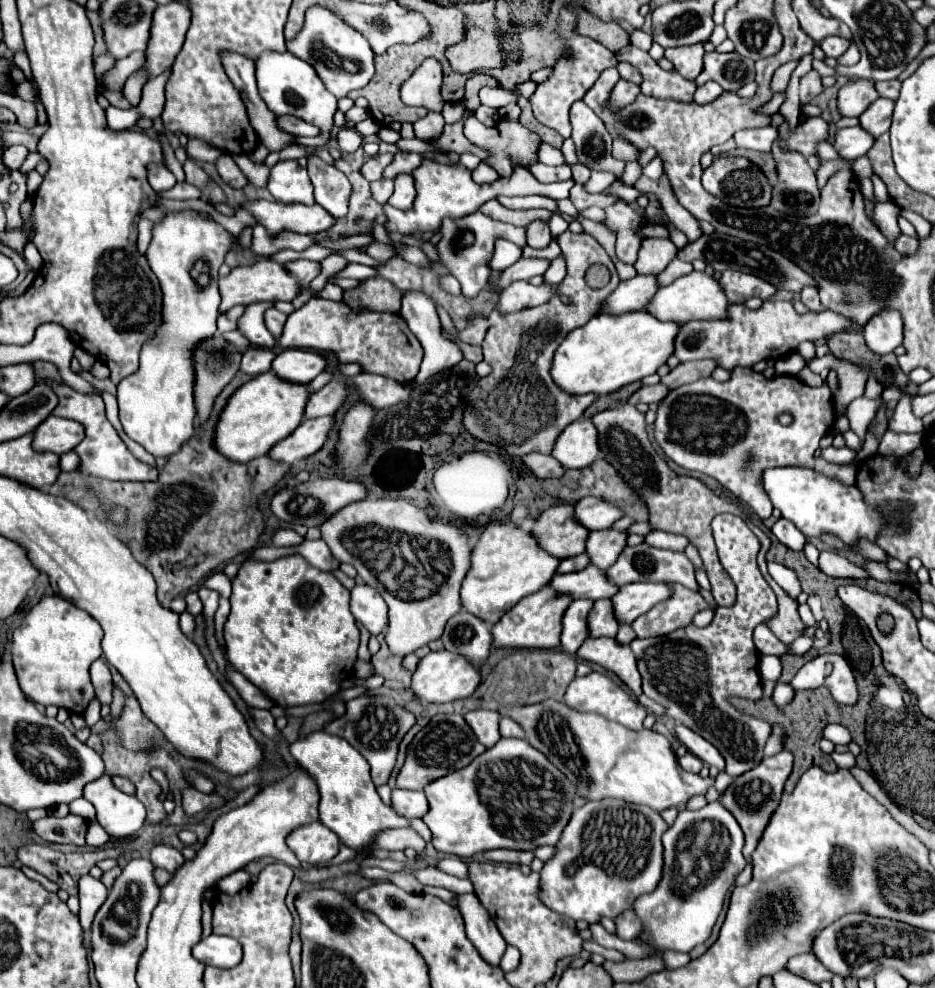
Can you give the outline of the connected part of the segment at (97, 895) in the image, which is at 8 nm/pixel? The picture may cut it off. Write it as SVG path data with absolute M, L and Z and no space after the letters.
M82 876L78 880L78 896L80 896L80 924L84 930L90 930L90 924L98 912L98 908L104 904L108 890L106 886L92 878L92 876Z

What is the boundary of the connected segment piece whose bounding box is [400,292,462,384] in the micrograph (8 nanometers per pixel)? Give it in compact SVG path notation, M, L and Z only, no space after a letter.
M420 292L404 294L400 314L406 318L410 330L414 332L414 336L420 340L420 344L424 348L424 362L422 362L422 368L416 376L418 384L426 384L428 380L432 380L432 376L436 376L436 372L444 372L444 368L452 368L454 364L458 364L462 360L462 352L458 350L458 346L454 342L450 342L448 338L444 338L436 306L426 294L420 294Z

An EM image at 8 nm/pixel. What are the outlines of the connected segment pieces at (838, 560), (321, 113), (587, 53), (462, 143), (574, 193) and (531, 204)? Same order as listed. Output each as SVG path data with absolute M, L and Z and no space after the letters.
M820 552L820 570L834 578L868 578L864 570L860 570L856 564L848 562L838 552Z
M264 52L258 60L256 60L256 80L258 80L258 90L262 100L268 104L268 108L272 112L276 112L278 116L282 114L292 114L298 116L306 122L316 124L321 130L321 137L314 137L313 139L296 139L297 144L318 147L320 144L328 143L331 140L330 132L332 130L332 118L336 114L336 98L324 88L324 82L320 80L320 76L316 76L316 70L296 58L290 52Z
M570 2L560 8L558 14L558 36L564 44L564 54L554 62L550 76L538 84L536 92L530 96L530 104L538 122L548 128L554 128L564 138L570 136L570 120L568 110L576 100L582 100L586 90L596 82L604 68L617 66L618 60L614 53L600 43L576 33L576 22L570 22Z
M466 110L464 116L462 116L462 120L458 120L456 124L446 124L446 126L444 126L444 132L442 132L436 140L428 140L428 144L434 144L434 146L438 146L438 148L444 150L444 152L448 152L448 150L450 150L450 152L458 152L458 154L462 154L462 152L472 152L472 154L476 154L476 156L480 157L482 161L486 160L489 156L488 152L478 146L474 146L474 144L470 144L470 142L466 140L464 132L462 132L464 122L466 122L468 116L474 116L474 110Z
M576 184L572 190L570 190L570 200L572 204L576 206L578 212L582 212L584 208L590 208L590 206L598 206L598 208L606 208L610 204L614 204L618 198L616 196L604 196L604 194L590 194L582 188L582 184Z
M498 196L498 202L502 202L506 208L546 208L558 212L558 202L548 196L524 196L524 198Z

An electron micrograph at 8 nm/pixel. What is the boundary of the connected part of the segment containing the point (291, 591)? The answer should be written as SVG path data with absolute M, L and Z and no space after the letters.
M284 556L274 562L246 560L232 582L232 610L224 624L228 660L278 706L324 702L342 688L346 678L354 676L360 630L348 602L350 592L334 578L334 574L310 566L302 556Z

